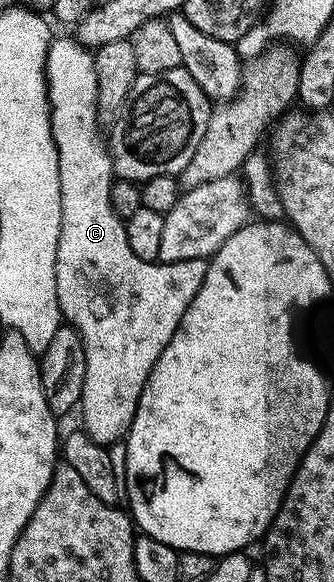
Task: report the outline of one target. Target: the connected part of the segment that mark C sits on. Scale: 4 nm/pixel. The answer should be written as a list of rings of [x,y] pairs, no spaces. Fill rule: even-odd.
[[[75,38],[69,40],[54,39],[47,50],[45,59],[45,82],[49,85],[49,117],[51,118],[51,132],[53,141],[57,147],[57,157],[59,158],[59,190],[61,191],[61,229],[59,230],[59,246],[55,250],[55,294],[59,298],[61,315],[64,323],[68,327],[74,328],[83,342],[83,350],[87,358],[87,378],[83,378],[83,394],[79,405],[81,412],[80,427],[95,442],[106,446],[116,445],[124,441],[128,436],[130,428],[133,427],[135,410],[141,404],[141,395],[143,386],[148,382],[151,370],[159,362],[159,358],[165,355],[167,342],[173,340],[175,330],[181,324],[183,314],[187,314],[187,306],[199,294],[199,286],[205,277],[207,267],[205,260],[188,260],[187,262],[171,262],[163,264],[160,262],[150,262],[143,258],[135,258],[131,254],[131,246],[127,246],[127,230],[120,216],[113,211],[113,206],[109,202],[109,185],[114,179],[113,159],[109,153],[109,146],[106,137],[101,136],[103,131],[102,125],[97,118],[97,79],[95,78],[95,62],[93,61],[94,53],[85,45],[81,44]]]

